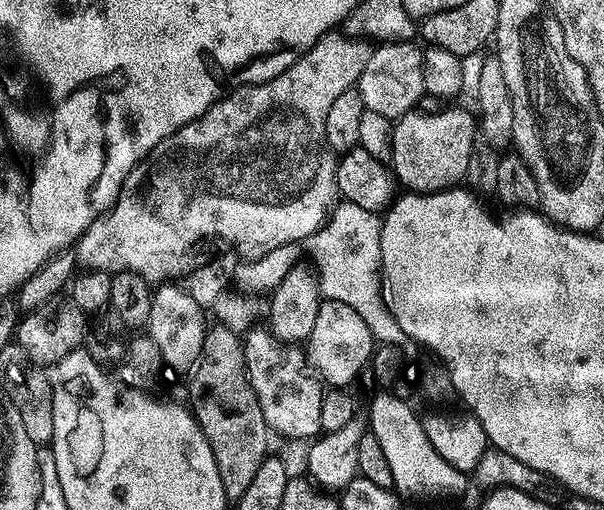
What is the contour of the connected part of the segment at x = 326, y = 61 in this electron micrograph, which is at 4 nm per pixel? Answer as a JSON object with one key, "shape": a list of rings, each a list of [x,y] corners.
{"shape":[[[337,30],[329,31],[312,49],[308,49],[298,58],[291,67],[284,69],[276,77],[272,77],[267,83],[252,83],[248,87],[235,87],[222,98],[215,101],[199,119],[193,119],[188,125],[184,125],[176,133],[172,133],[167,139],[162,139],[160,145],[156,145],[143,159],[128,173],[124,185],[118,194],[118,200],[110,207],[105,215],[92,221],[85,233],[79,237],[76,244],[76,263],[79,268],[87,271],[131,271],[151,285],[162,285],[167,282],[170,270],[174,267],[174,259],[181,257],[185,251],[190,251],[201,239],[223,239],[225,246],[233,250],[239,260],[259,259],[264,253],[272,253],[272,249],[280,249],[280,245],[289,243],[301,244],[309,235],[316,234],[326,220],[330,218],[330,212],[336,206],[338,193],[338,169],[336,166],[335,152],[331,151],[326,143],[324,133],[324,121],[328,117],[328,109],[340,93],[351,90],[357,84],[360,73],[364,73],[364,65],[368,65],[372,47],[365,39],[349,39],[347,35]]]}

